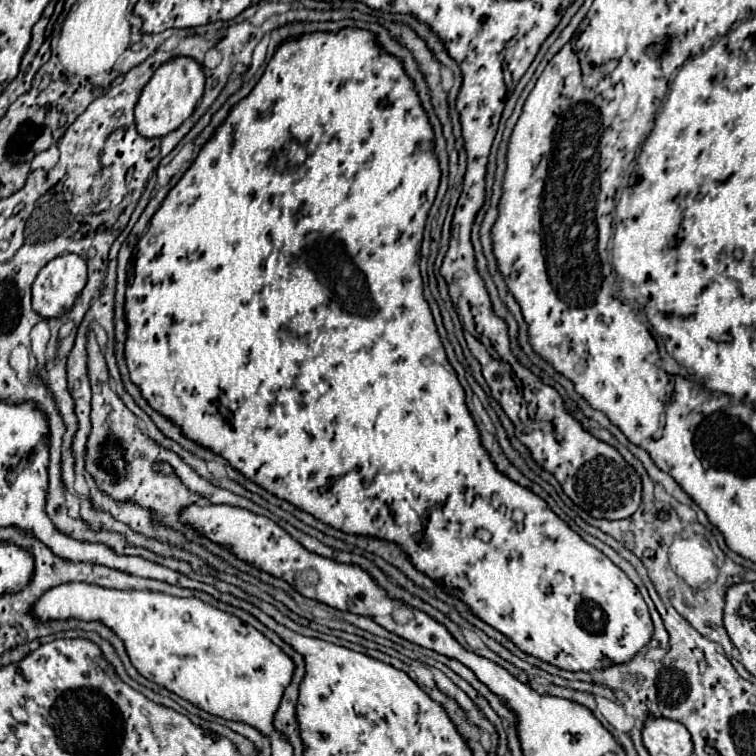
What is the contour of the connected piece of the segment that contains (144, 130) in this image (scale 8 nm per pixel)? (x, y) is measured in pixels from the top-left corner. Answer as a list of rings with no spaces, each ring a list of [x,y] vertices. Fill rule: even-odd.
[[[178,57],[164,63],[152,75],[150,83],[144,87],[136,103],[136,127],[142,137],[166,137],[170,131],[178,129],[196,109],[198,101],[204,95],[204,71],[202,67],[188,57]]]

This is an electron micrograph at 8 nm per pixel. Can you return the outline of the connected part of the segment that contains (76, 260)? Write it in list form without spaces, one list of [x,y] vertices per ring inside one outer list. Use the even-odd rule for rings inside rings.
[[[66,253],[66,255],[60,255],[56,259],[52,259],[36,277],[34,281],[34,287],[32,287],[32,307],[38,315],[46,317],[46,319],[52,319],[52,317],[62,317],[66,315],[78,295],[82,293],[84,285],[88,281],[88,269],[86,269],[86,261],[78,255],[72,255],[72,253]]]

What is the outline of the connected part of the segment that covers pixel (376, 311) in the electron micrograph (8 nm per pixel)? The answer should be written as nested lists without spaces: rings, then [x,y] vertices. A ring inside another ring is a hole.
[[[342,29],[338,33],[310,33],[302,35],[296,41],[280,45],[258,85],[232,109],[230,117],[202,147],[192,167],[172,187],[170,195],[152,217],[148,231],[136,245],[138,255],[134,265],[134,281],[128,283],[126,291],[126,363],[130,377],[140,387],[144,399],[156,411],[180,425],[186,437],[228,459],[234,469],[244,473],[254,483],[260,483],[266,491],[286,499],[344,533],[368,535],[398,543],[410,555],[410,561],[418,571],[426,573],[430,579],[440,579],[448,593],[460,597],[482,621],[510,637],[524,653],[566,671],[592,671],[626,663],[650,643],[654,633],[654,623],[650,619],[642,593],[620,567],[616,567],[596,547],[588,545],[576,531],[572,531],[546,505],[546,501],[542,501],[530,489],[510,481],[494,467],[480,443],[476,423],[472,421],[470,411],[464,403],[464,389],[446,359],[430,307],[422,295],[422,277],[418,269],[422,231],[426,215],[436,197],[438,181],[440,167],[434,155],[434,133],[418,101],[414,85],[406,75],[402,63],[396,57],[384,53],[376,45],[376,39],[370,31]],[[342,109],[358,109],[356,137],[350,137],[350,133],[344,133],[348,137],[342,135]],[[384,115],[390,115],[392,121],[382,123]],[[230,139],[236,139],[236,143],[230,145]],[[290,139],[306,145],[308,157],[300,167],[288,167],[286,171],[278,173],[278,153]],[[356,145],[358,175],[342,175],[342,171],[350,171],[350,159],[356,155]],[[274,347],[282,347],[280,357],[276,357],[280,361],[274,361],[274,353],[268,351]],[[514,509],[524,511],[522,523],[512,521]],[[476,529],[486,529],[492,535],[492,541],[486,543],[476,537]]]

